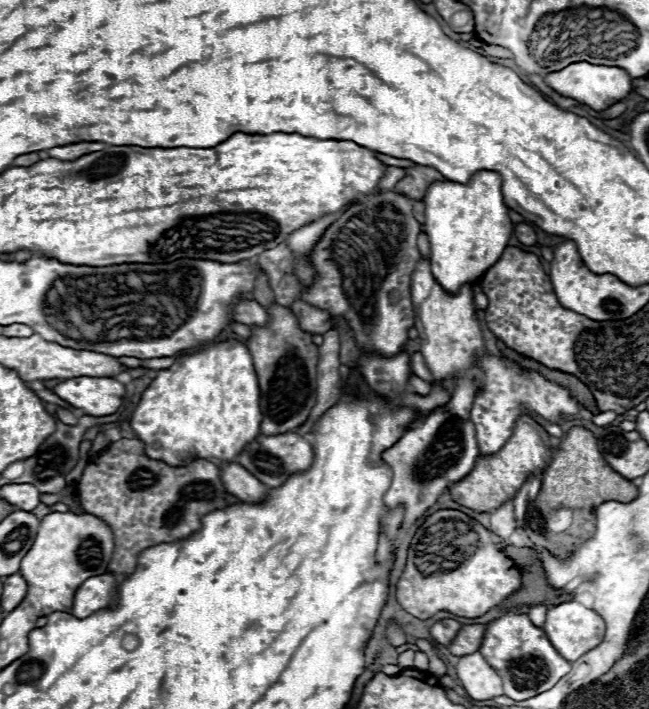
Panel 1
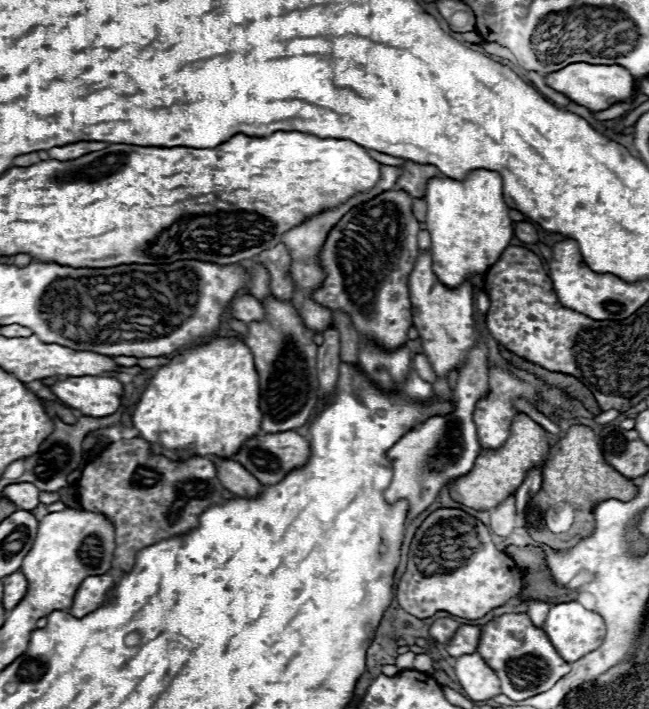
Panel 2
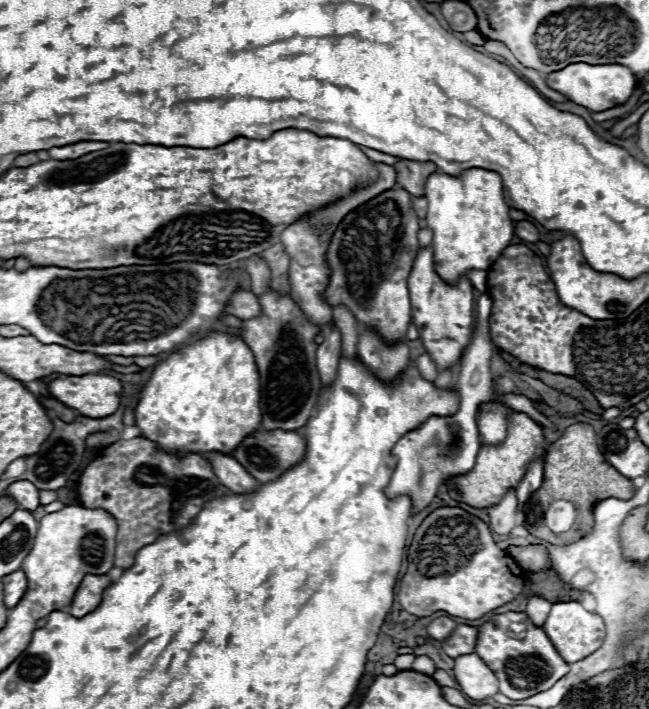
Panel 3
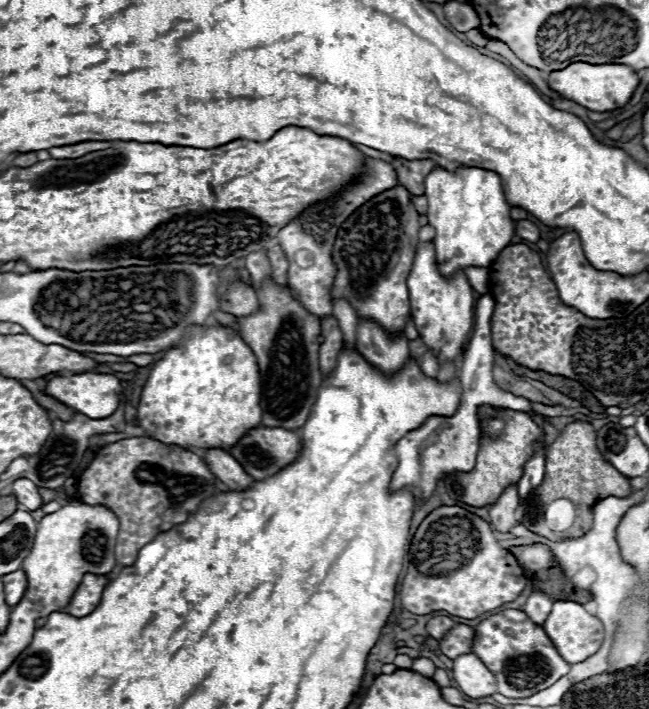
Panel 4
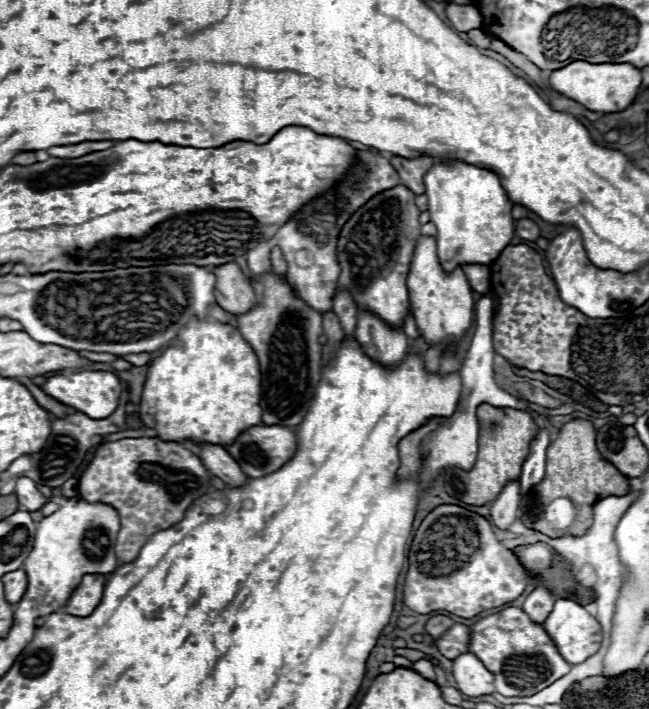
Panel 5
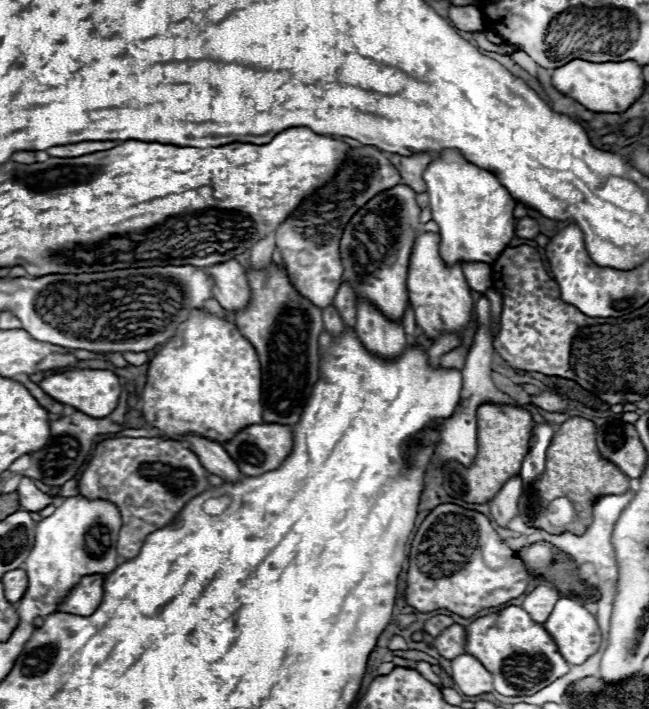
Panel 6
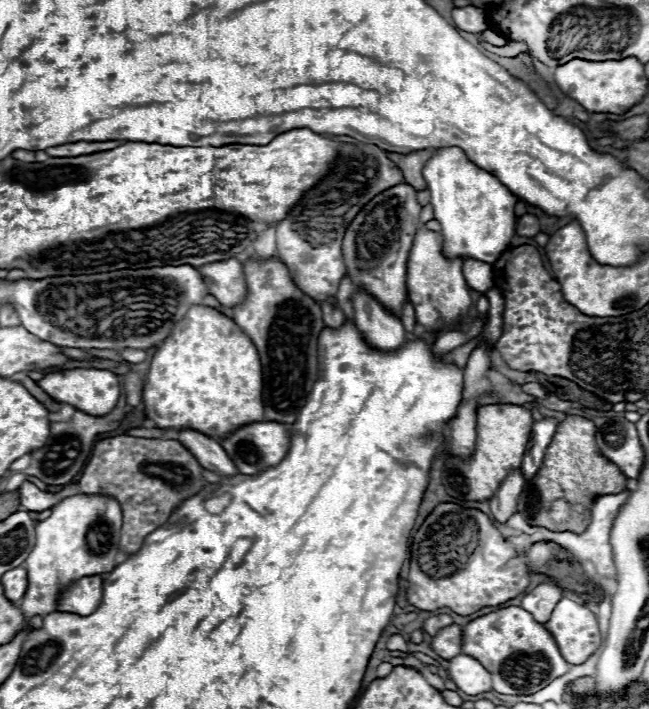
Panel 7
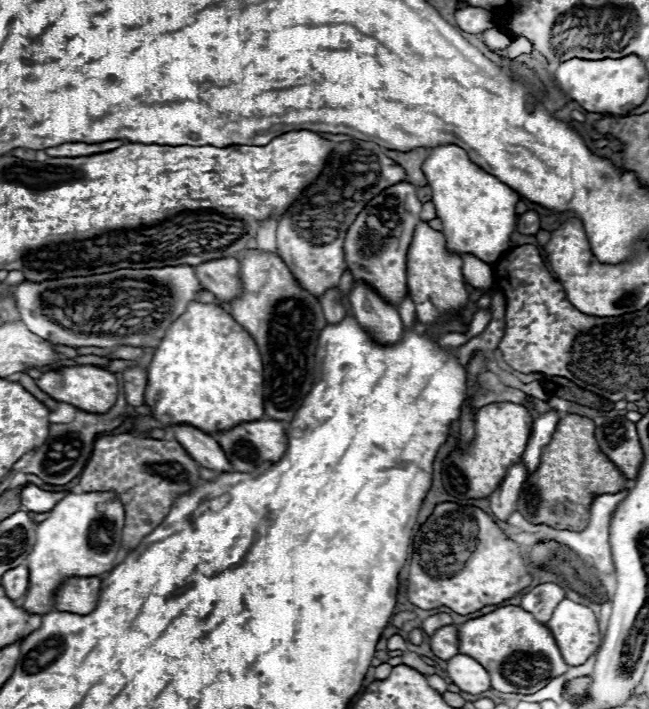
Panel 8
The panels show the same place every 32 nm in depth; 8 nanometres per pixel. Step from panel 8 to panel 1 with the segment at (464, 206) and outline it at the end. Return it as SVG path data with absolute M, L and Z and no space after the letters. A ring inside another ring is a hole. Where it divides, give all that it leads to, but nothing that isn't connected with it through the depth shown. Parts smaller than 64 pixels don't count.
M482 170L472 176L468 184L434 182L426 196L424 232L430 242L430 270L436 282L448 292L456 294L464 284L472 284L490 266L494 266L512 234L512 220L502 198L502 180L496 172Z

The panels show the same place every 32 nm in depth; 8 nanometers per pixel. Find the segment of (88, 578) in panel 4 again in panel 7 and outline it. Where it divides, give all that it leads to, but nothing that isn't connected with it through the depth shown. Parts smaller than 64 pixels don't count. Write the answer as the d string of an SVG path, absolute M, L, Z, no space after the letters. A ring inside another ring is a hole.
M84 576L74 582L60 598L56 610L88 616L96 610L102 598L102 576Z

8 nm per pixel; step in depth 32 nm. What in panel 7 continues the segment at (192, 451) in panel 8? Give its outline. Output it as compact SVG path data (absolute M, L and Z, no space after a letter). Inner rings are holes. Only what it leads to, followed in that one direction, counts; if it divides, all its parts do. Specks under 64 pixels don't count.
M184 430L178 434L178 442L182 442L196 456L200 466L204 466L206 470L216 472L218 476L238 474L234 462L226 454L226 450L214 438L208 438L194 430Z

